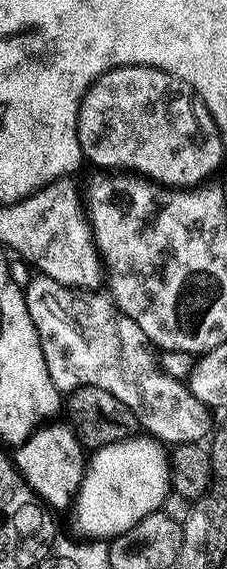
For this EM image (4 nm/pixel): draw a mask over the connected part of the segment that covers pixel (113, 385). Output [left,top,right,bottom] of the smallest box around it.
[23,275,211,447]

